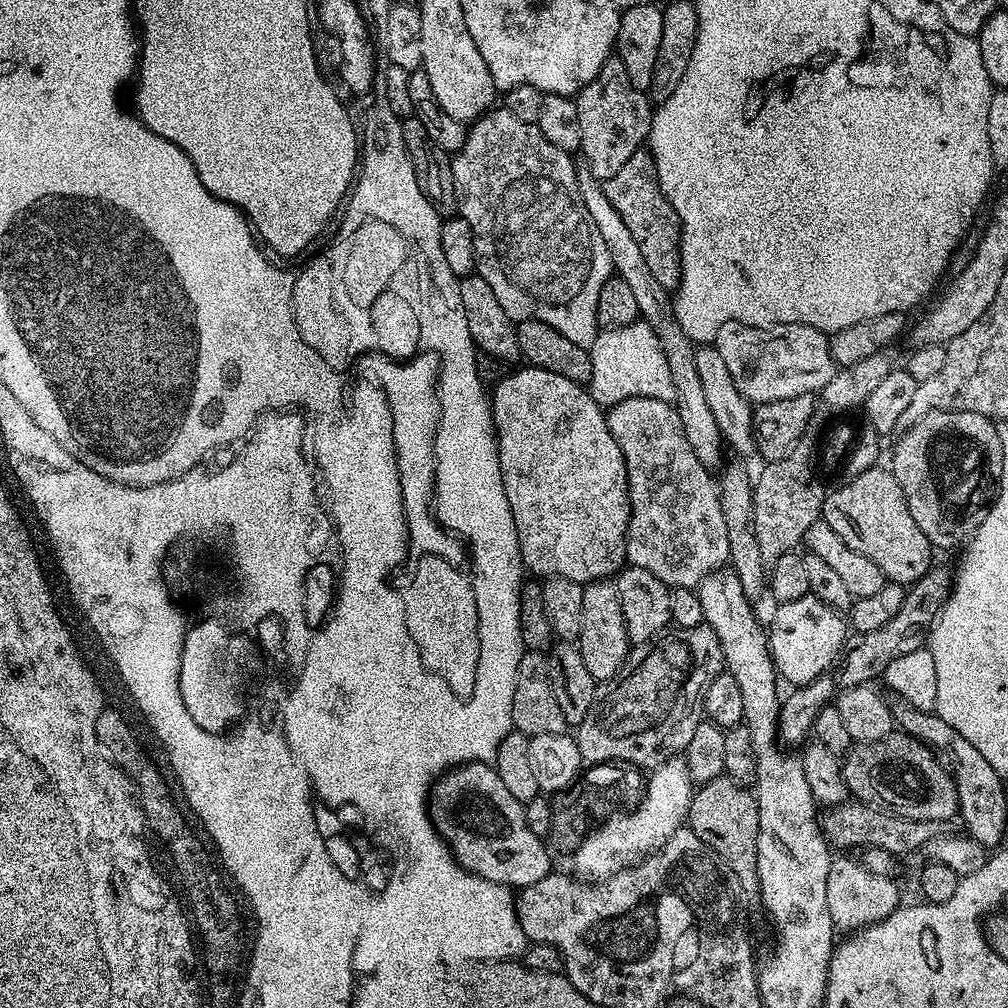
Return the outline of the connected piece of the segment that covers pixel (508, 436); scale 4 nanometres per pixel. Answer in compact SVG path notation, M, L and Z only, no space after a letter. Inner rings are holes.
M523 366L517 372L509 374L505 380L500 380L496 384L496 389L491 389L490 399L492 402L492 424L496 428L496 449L500 455L500 473L502 474L502 486L506 490L506 502L510 502L510 514L514 514L514 526L518 530L518 546L522 550L522 562L525 569L529 573L535 574L540 578L547 578L550 576L561 576L562 578L570 578L579 584L587 584L593 580L606 580L615 577L616 573L626 564L626 538L628 537L628 523L630 522L630 498L628 497L628 478L626 476L626 462L622 450L618 446L618 442L614 442L614 434L610 434L610 426L608 425L608 418L605 409L597 402L592 393L588 391L587 387L582 384L576 384L570 378L561 376L559 373L552 373L550 370L535 368L531 366Z

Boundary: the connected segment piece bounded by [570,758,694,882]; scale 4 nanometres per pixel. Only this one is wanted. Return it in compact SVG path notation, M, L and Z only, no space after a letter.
M673 758L651 769L648 789L633 812L609 815L584 840L577 852L571 853L571 871L585 882L608 880L623 868L640 863L645 856L657 852L687 821L694 785L683 759Z

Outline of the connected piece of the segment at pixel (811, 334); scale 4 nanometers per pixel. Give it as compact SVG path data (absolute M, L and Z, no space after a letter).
M731 320L718 330L714 346L730 369L734 386L738 386L738 390L748 399L749 404L755 406L778 402L782 398L794 398L798 394L819 393L820 389L826 386L826 382L834 378L838 367L828 345L829 339L829 333L819 332L814 326L805 324L775 324L769 328L759 328Z

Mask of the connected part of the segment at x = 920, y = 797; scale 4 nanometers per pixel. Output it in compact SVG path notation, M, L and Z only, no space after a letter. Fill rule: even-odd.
M899 730L884 740L857 743L849 748L842 760L842 771L844 788L865 804L883 806L910 818L945 822L960 811L956 782L941 757L927 744Z

